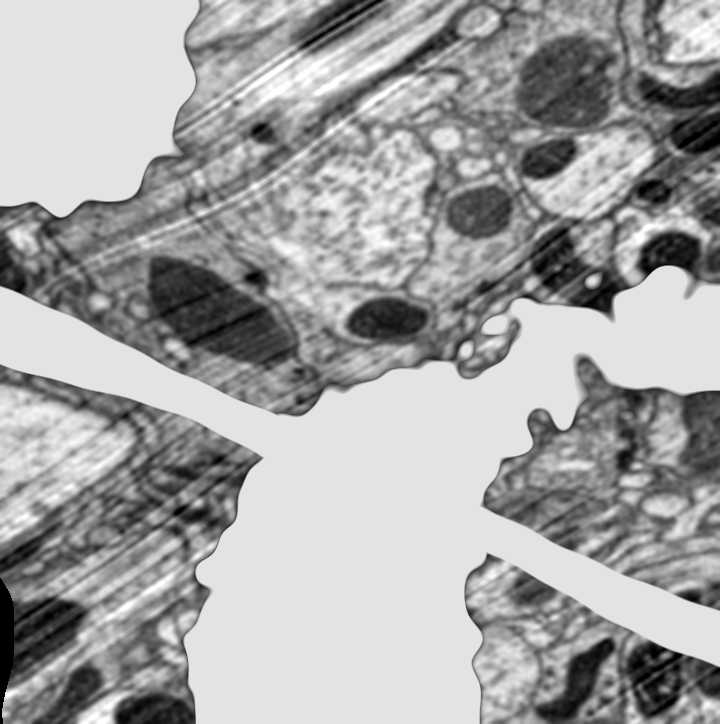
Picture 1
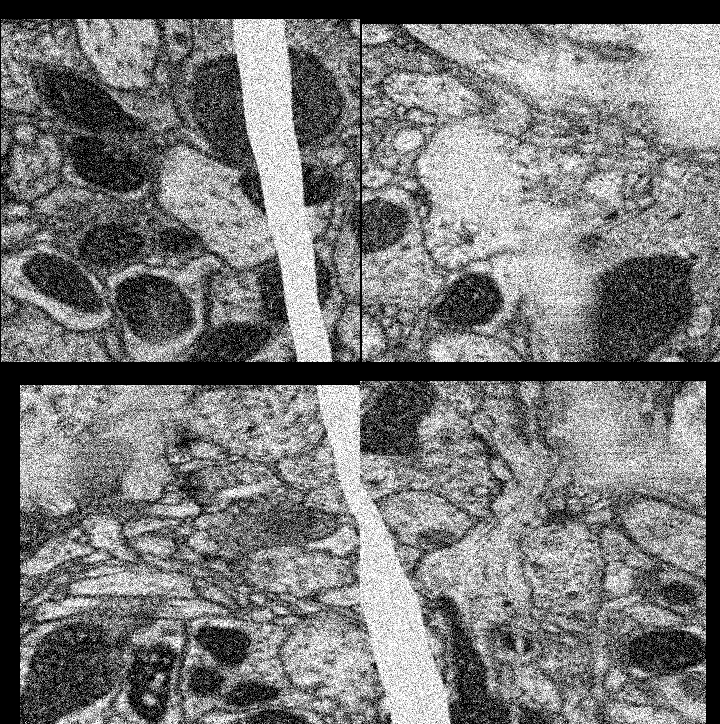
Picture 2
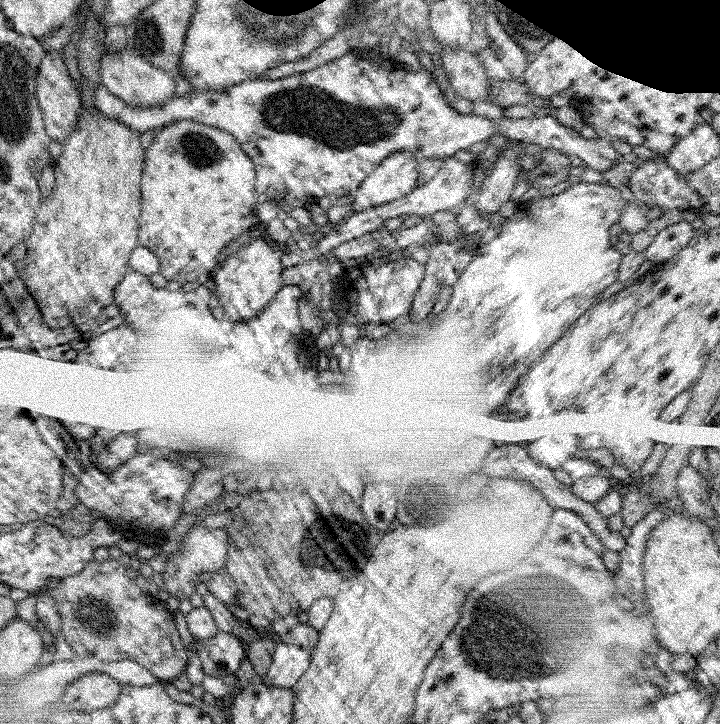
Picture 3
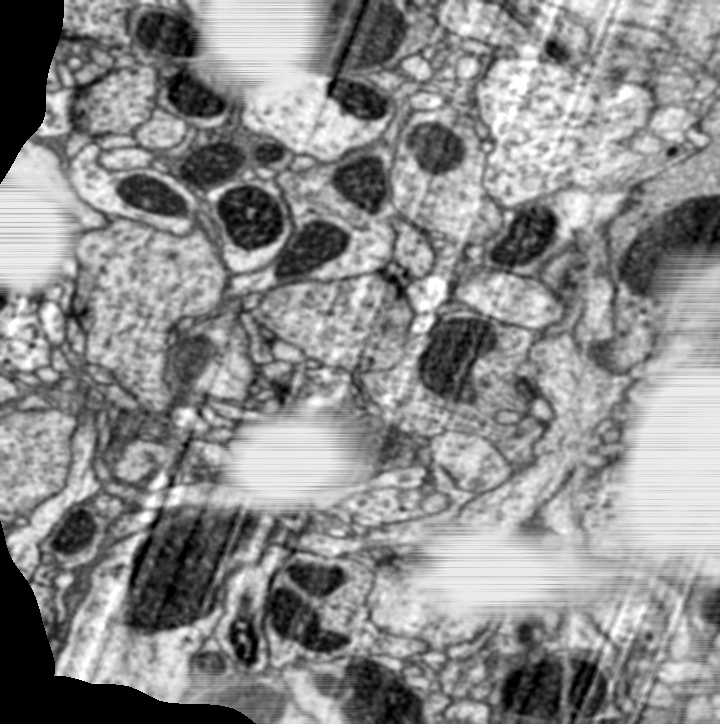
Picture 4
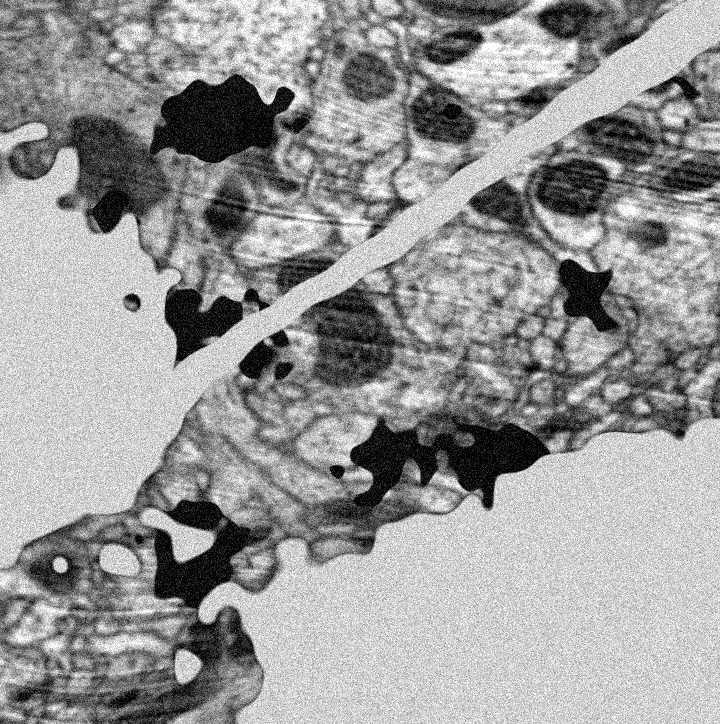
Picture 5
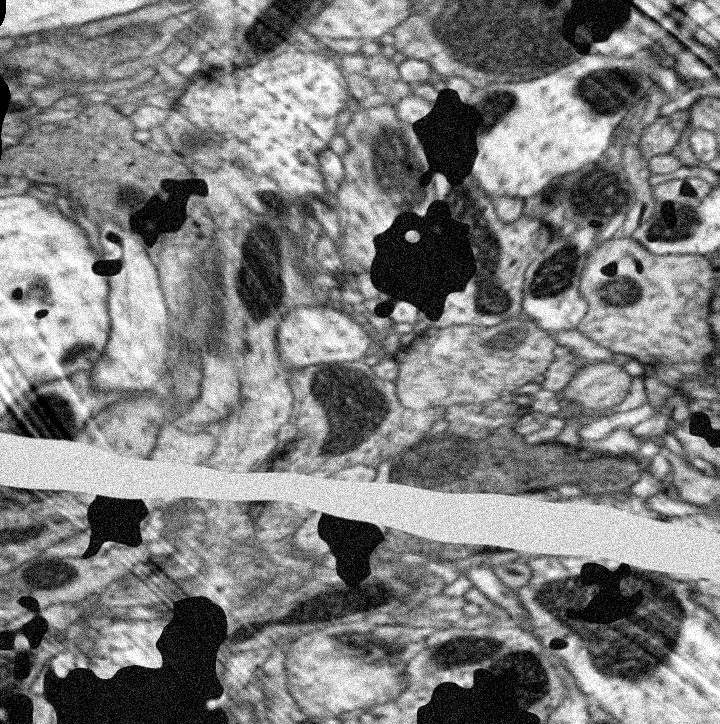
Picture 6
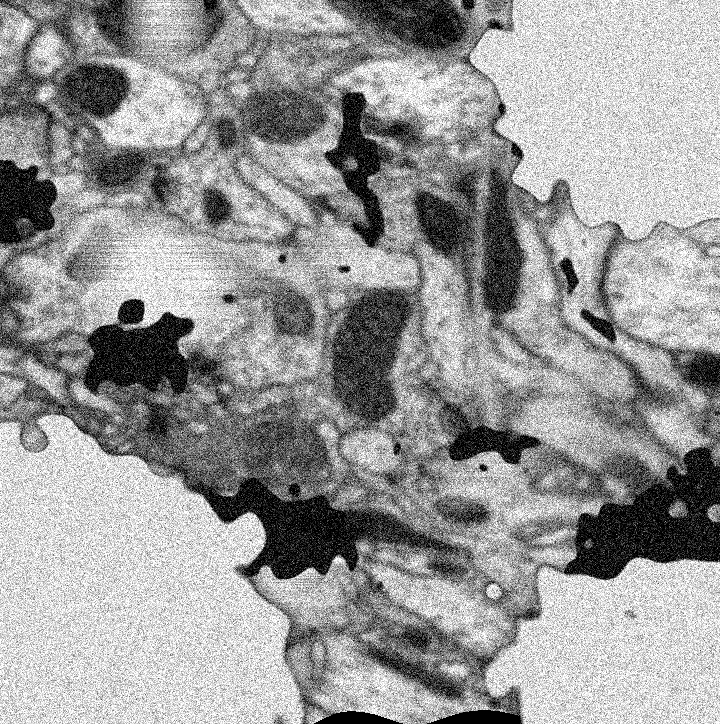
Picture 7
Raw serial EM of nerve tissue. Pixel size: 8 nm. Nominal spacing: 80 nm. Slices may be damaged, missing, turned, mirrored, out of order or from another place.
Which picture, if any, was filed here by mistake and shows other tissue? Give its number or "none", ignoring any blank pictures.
3

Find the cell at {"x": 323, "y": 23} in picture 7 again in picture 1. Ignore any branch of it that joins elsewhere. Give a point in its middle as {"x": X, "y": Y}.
{"x": 408, "y": 94}

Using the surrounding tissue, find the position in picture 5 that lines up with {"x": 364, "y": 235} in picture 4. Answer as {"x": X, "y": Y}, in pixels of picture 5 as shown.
{"x": 427, "y": 173}

